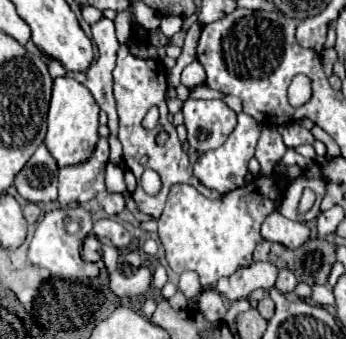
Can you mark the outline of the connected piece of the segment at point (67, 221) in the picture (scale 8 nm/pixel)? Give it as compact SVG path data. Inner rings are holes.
M58 208L46 212L40 220L32 242L28 246L28 262L39 269L39 276L44 283L51 278L96 278L100 274L98 266L92 262L84 262L80 258L80 246L84 238L92 232L92 216L84 208Z

